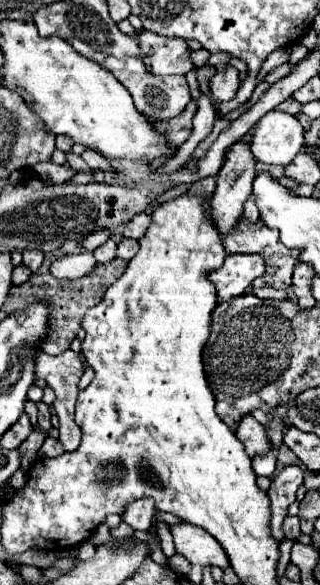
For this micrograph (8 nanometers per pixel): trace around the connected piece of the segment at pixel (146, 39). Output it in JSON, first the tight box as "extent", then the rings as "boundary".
{"extent":[141,32,193,74],"boundary":[[[141,32],[143,62],[155,74],[187,74],[193,68],[191,48],[183,38],[167,38],[155,32]]]}

